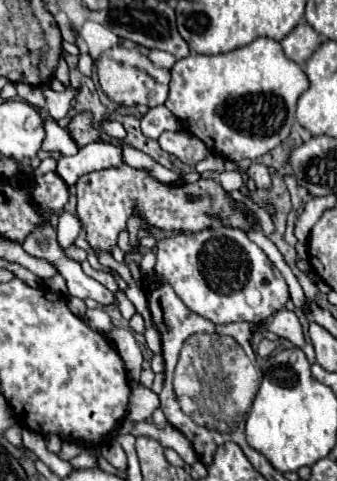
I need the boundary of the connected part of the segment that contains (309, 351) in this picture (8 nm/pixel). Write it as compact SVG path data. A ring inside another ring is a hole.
M288 309L276 311L272 321L266 323L265 327L268 331L276 333L278 337L284 337L284 339L292 341L296 347L300 347L310 364L316 362L315 350L312 344L305 341L302 325L300 325L298 317L294 315L294 311L288 311Z

